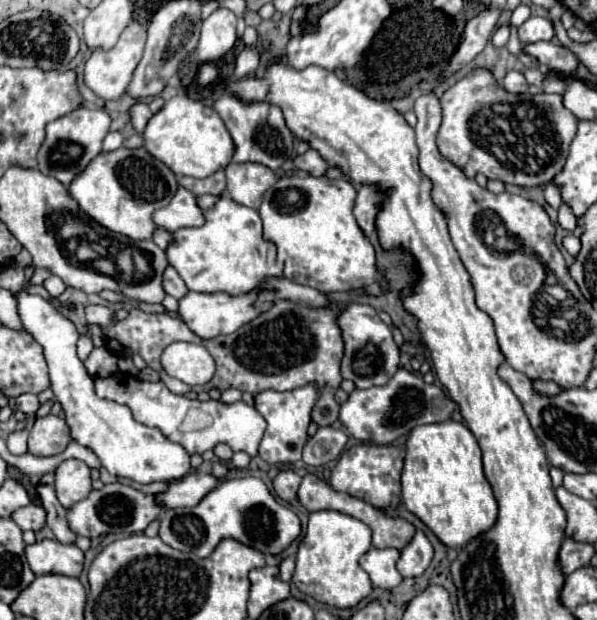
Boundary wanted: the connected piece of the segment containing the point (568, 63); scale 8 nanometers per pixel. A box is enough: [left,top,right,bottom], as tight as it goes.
[522,42,578,74]

